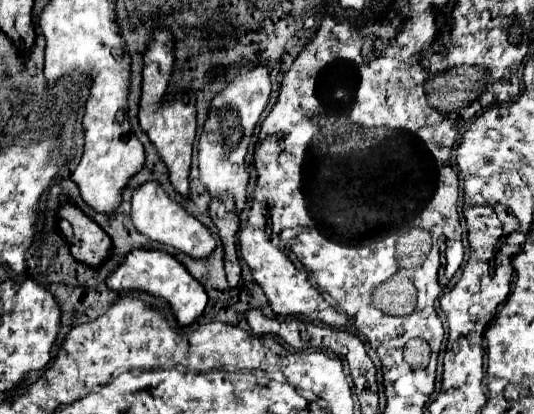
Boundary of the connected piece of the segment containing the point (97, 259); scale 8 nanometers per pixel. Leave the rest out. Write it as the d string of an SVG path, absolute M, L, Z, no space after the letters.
M62 204L60 218L68 220L74 230L76 240L70 244L70 254L90 268L100 268L112 252L112 244L106 232L100 230L98 224L94 224L88 216L82 216L74 204Z

